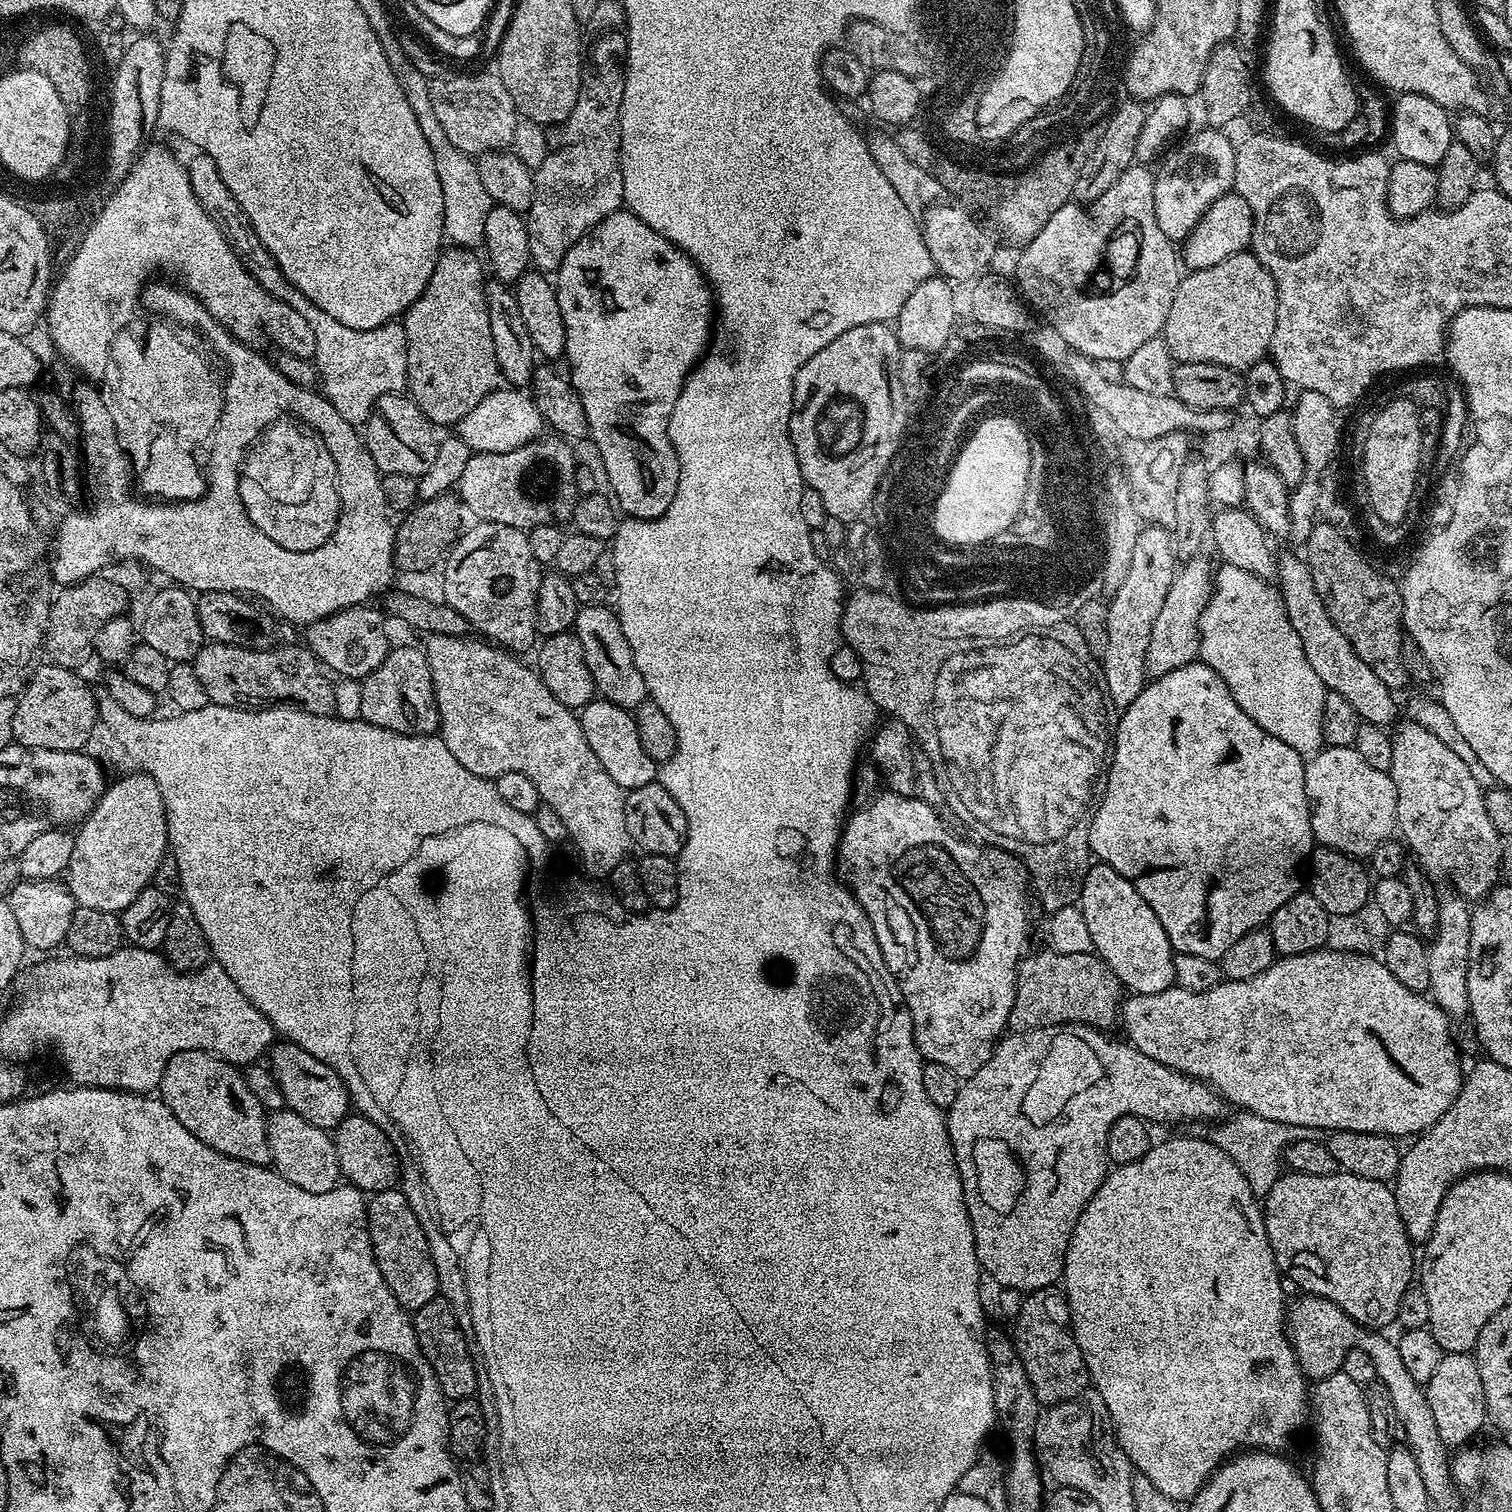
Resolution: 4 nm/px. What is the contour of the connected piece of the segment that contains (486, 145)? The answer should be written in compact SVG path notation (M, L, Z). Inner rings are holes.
M489 72L481 76L444 76L441 80L433 79L430 84L434 118L442 122L446 138L450 138L450 142L470 158L507 149L516 129L518 113L514 102L506 86L502 86L499 75Z

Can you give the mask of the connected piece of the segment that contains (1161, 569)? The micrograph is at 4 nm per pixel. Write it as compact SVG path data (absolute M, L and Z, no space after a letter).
M1144 526L1138 531L1138 542L1134 542L1134 554L1130 558L1130 570L1126 570L1126 578L1122 578L1122 586L1108 603L1109 642L1102 657L1102 667L1106 678L1106 690L1112 699L1112 707L1123 710L1142 694L1146 683L1146 646L1150 646L1150 630L1154 630L1154 618L1158 618L1158 610L1162 610L1162 602L1166 602L1166 594L1178 571L1178 559L1173 551L1173 540L1167 531L1156 526Z

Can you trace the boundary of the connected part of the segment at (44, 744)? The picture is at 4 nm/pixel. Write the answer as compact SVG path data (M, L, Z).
M49 663L48 668L45 666L37 667L36 671L32 673L32 679L24 687L24 691L20 693L16 700L16 709L14 710L14 734L12 735L13 741L19 744L22 748L37 748L38 750L66 750L67 752L79 752L85 747L84 743L92 736L92 731L98 728L98 713L96 710L96 692L93 689L88 689L86 681L80 677L73 669L59 668L57 664Z

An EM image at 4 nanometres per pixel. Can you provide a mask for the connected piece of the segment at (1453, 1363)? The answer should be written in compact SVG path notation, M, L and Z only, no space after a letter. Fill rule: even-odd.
M1446 1352L1428 1384L1423 1385L1426 1401L1438 1426L1439 1437L1449 1450L1471 1445L1488 1420L1486 1394L1482 1390L1482 1374L1478 1374L1475 1355L1467 1352Z

